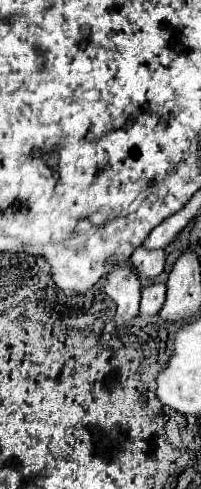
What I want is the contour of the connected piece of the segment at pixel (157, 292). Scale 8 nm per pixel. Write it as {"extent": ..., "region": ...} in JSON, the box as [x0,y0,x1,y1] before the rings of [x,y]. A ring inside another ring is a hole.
{"extent":[141,284,165,316],"region":[[[149,284],[147,288],[141,290],[141,316],[155,314],[161,310],[165,302],[165,284]]]}

